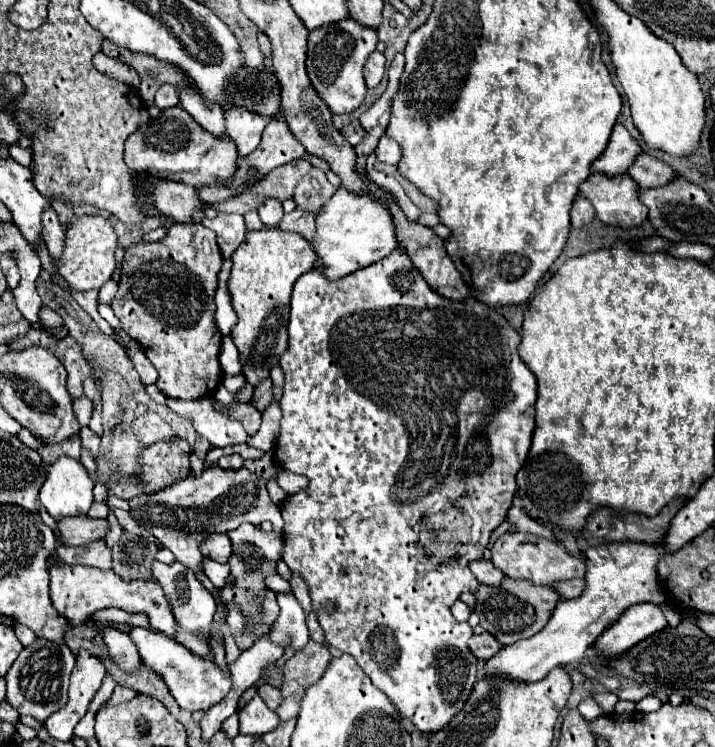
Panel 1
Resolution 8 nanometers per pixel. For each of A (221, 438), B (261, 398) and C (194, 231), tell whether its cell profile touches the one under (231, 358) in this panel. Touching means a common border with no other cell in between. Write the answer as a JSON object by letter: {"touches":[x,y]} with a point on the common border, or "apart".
{"A":"apart","B":"apart","C":{"touches":[219,357]}}

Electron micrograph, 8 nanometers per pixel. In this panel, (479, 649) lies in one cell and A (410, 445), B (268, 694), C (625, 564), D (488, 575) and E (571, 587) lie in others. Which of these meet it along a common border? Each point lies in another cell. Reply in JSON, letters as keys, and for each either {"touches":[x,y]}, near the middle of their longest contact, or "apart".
{"A":{"touches":[470,650]},"B":"apart","C":{"touches":[493,655]},"D":"apart","E":"apart"}

